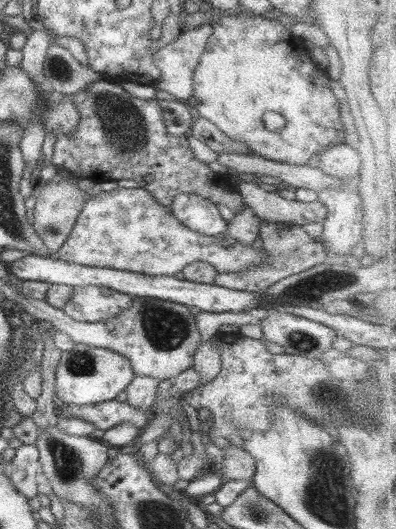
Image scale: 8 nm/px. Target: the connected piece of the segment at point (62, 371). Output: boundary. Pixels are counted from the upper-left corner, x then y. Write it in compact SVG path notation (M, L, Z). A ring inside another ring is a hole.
M74 344L70 351L62 351L55 370L53 392L58 405L88 406L113 400L124 392L133 379L129 362L116 352L105 348L90 348Z

